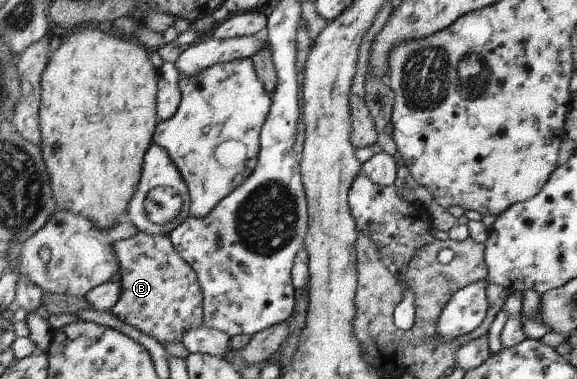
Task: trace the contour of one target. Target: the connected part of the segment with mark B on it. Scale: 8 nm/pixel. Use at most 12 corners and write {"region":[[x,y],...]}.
{"region":[[169,234],[115,242],[110,313],[160,343],[204,323],[197,272]]}

